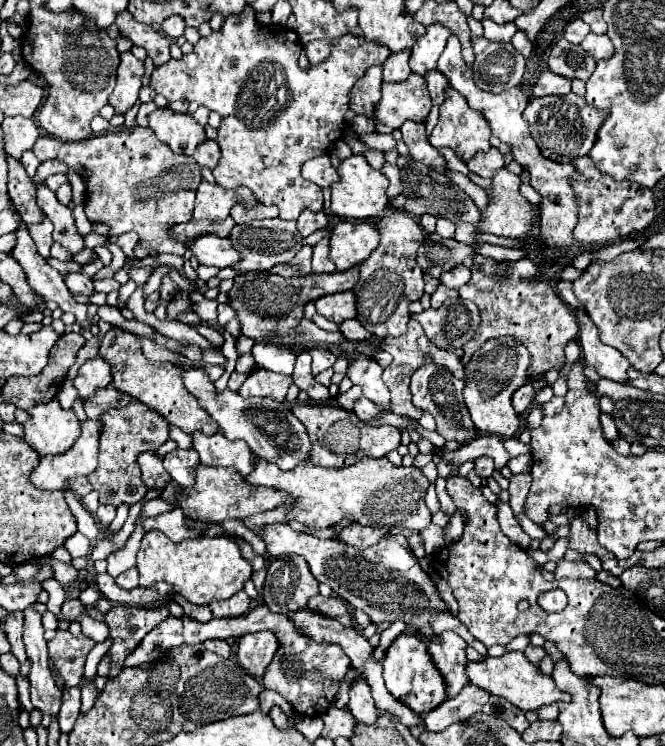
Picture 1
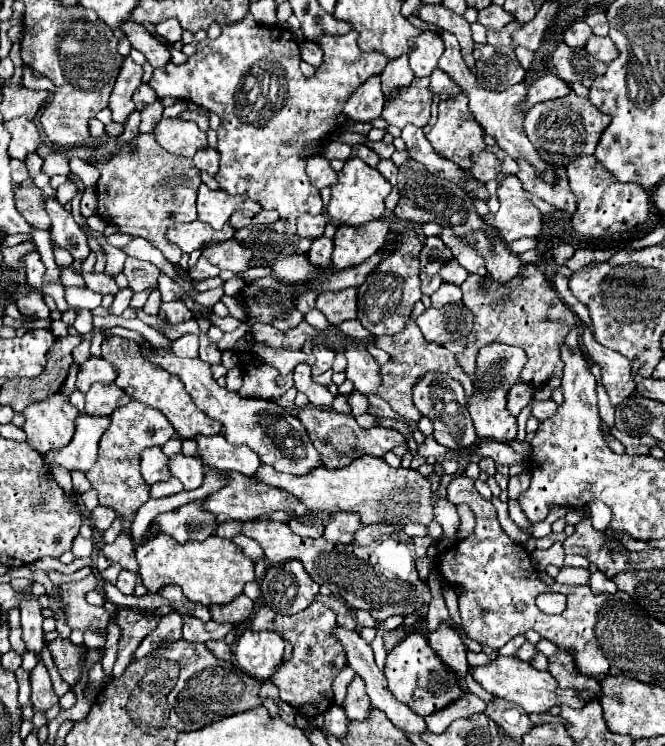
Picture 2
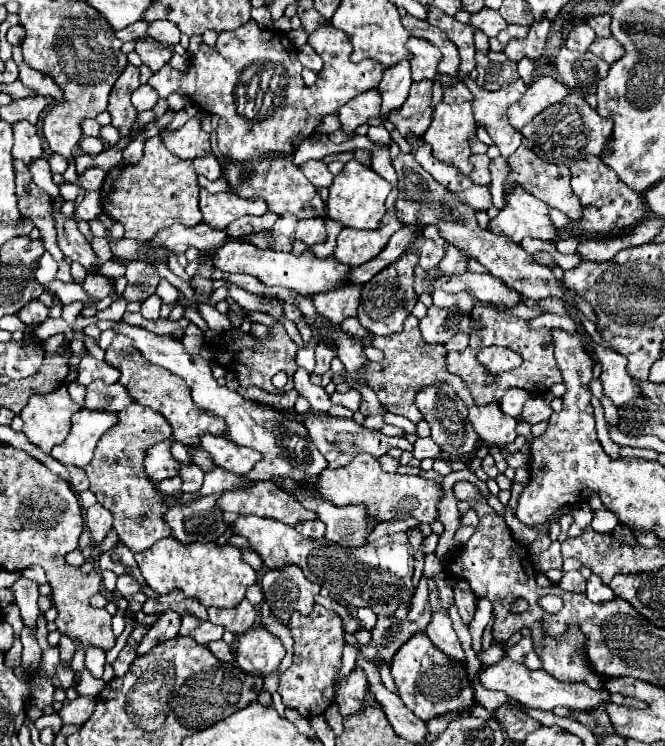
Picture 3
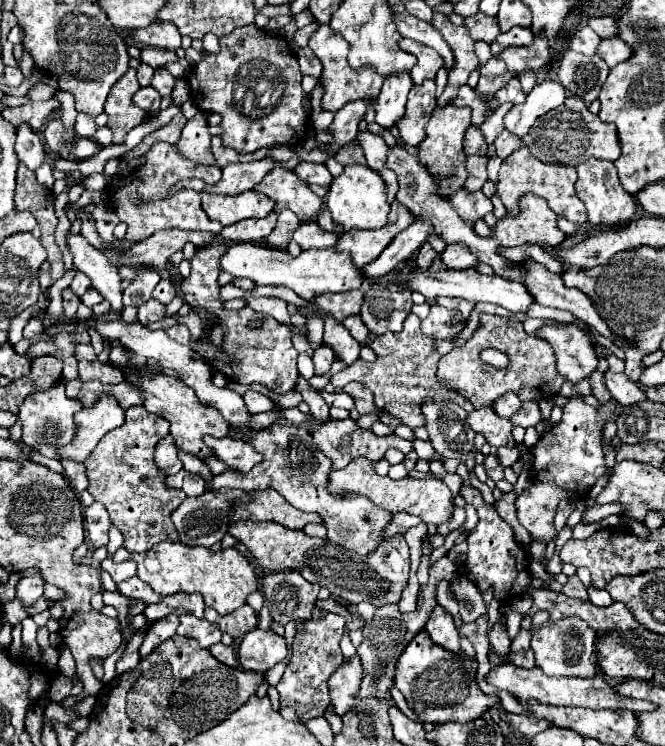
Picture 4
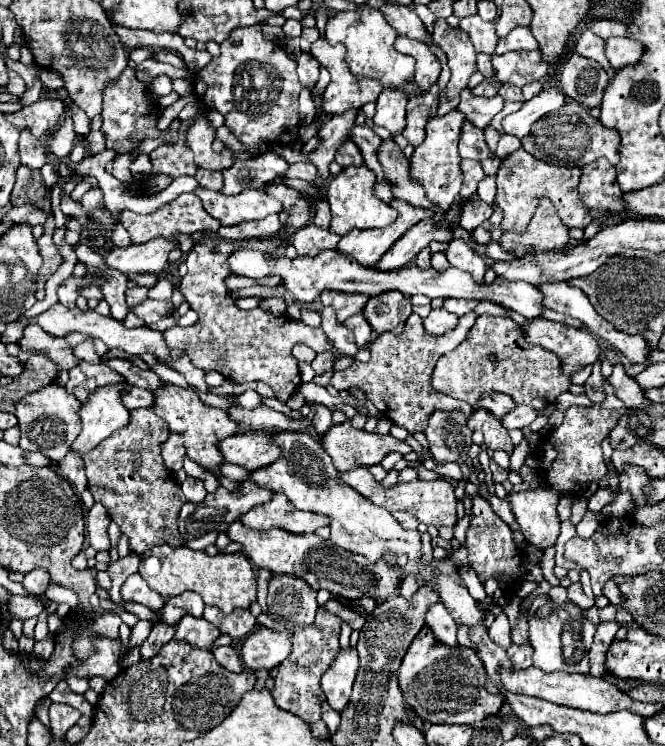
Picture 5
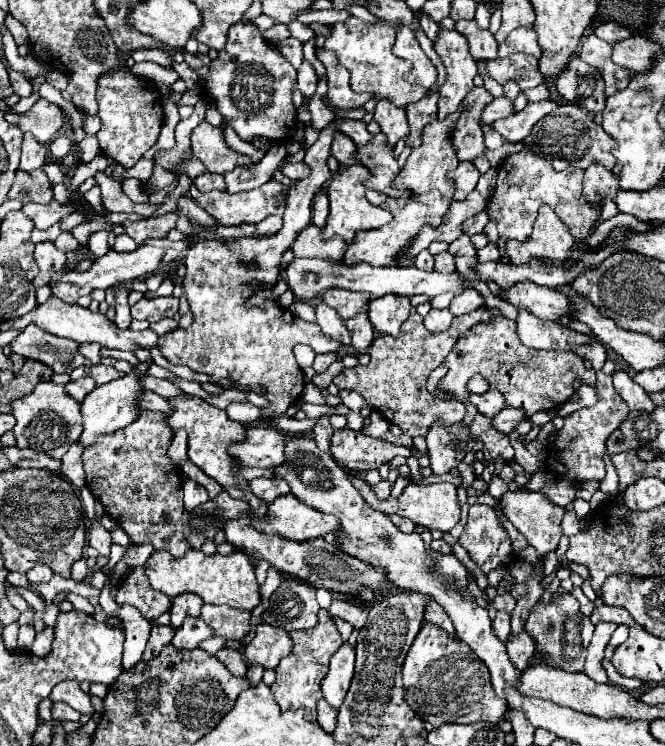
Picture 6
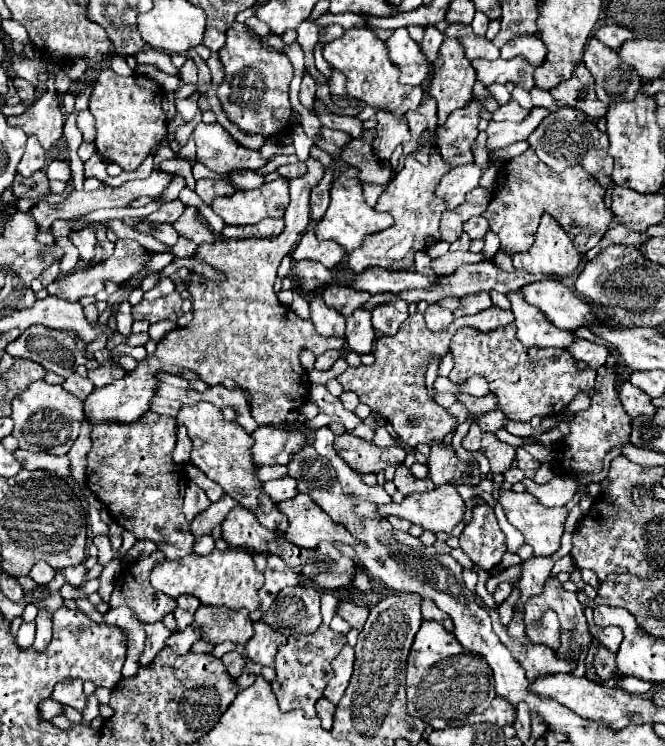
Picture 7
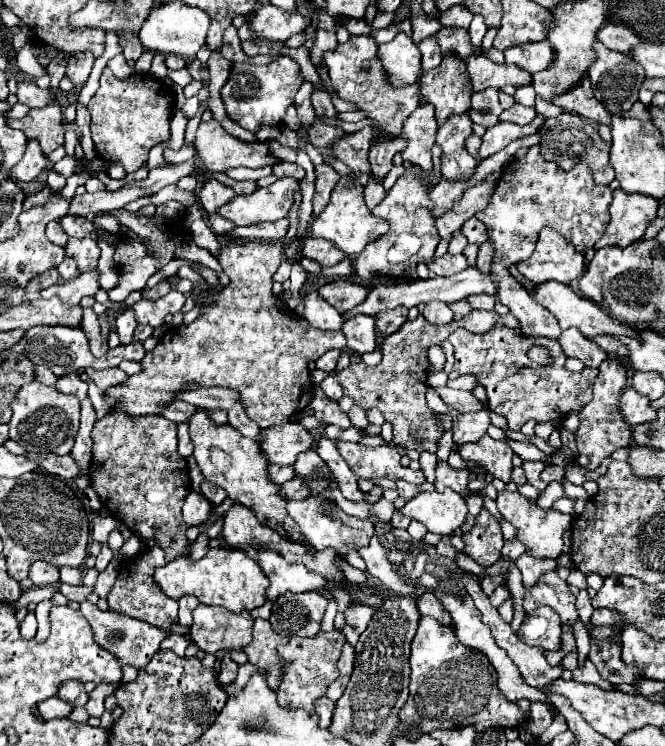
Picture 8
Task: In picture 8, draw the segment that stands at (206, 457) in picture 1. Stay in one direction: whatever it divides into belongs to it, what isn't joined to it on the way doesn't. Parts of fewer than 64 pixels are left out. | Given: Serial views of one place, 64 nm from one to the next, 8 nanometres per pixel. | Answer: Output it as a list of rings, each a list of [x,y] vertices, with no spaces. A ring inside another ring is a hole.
[[[284,424],[284,426],[270,426],[260,430],[260,452],[264,452],[264,458],[268,464],[280,464],[288,466],[296,462],[296,456],[308,448],[314,446],[312,434],[296,424]]]

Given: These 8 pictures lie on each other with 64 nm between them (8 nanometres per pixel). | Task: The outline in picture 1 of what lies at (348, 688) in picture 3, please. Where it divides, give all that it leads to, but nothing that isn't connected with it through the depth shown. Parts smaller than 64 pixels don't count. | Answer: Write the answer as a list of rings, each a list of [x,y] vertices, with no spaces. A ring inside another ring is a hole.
[[[358,680],[352,688],[350,688],[350,702],[348,702],[352,716],[362,722],[362,724],[376,724],[378,720],[378,710],[374,706],[370,688],[364,680]]]

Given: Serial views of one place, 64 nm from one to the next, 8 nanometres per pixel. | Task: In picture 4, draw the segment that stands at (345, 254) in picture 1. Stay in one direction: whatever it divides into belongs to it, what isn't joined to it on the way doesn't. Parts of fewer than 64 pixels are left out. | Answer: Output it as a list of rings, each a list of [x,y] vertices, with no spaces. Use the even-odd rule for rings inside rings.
[[[394,202],[390,208],[388,224],[384,228],[380,228],[380,230],[348,230],[338,238],[336,246],[340,248],[340,252],[342,250],[350,252],[356,268],[362,268],[368,262],[372,262],[374,258],[378,258],[380,252],[390,244],[390,240],[414,222],[412,214],[402,204]]]

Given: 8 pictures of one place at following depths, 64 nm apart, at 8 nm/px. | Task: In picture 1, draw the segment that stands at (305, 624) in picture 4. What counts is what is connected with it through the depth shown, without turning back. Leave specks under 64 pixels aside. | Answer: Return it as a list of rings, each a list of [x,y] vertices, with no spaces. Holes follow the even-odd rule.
[[[256,606],[246,616],[234,616],[228,620],[212,618],[206,624],[196,622],[188,616],[182,616],[182,620],[184,620],[184,642],[190,646],[202,644],[208,638],[226,640],[232,634],[250,634],[250,632],[260,632],[260,630],[272,630],[272,634],[280,640],[280,648],[278,648],[274,660],[270,662],[270,666],[266,668],[266,672],[262,676],[262,684],[264,684],[264,688],[276,690],[282,698],[286,698],[290,702],[290,706],[294,708],[294,712],[298,712],[303,717],[322,716],[330,707],[327,705],[334,702],[340,680],[350,670],[350,660],[348,660],[348,656],[344,656],[344,650],[340,646],[326,646],[326,644],[314,642],[312,638],[296,632],[292,628],[290,620],[286,618],[286,614],[272,614],[266,606]]]

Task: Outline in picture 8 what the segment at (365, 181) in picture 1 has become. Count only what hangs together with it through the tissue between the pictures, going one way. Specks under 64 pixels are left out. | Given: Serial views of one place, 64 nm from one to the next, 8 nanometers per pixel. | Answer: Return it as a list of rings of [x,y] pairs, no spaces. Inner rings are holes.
[[[342,176],[336,184],[336,188],[332,190],[332,198],[328,202],[328,206],[324,208],[324,212],[312,222],[308,236],[312,238],[324,238],[324,240],[332,240],[346,256],[354,258],[358,256],[364,246],[372,240],[376,240],[378,236],[388,232],[388,220],[380,220],[376,218],[368,206],[364,204],[364,188],[360,184],[354,182],[352,176]]]

